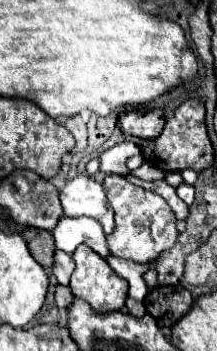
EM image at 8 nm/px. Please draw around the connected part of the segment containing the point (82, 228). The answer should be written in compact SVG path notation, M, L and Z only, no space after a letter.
M63 216L53 230L55 246L67 254L73 254L79 244L87 244L101 258L111 256L107 248L107 234L103 226L93 218L67 218Z

